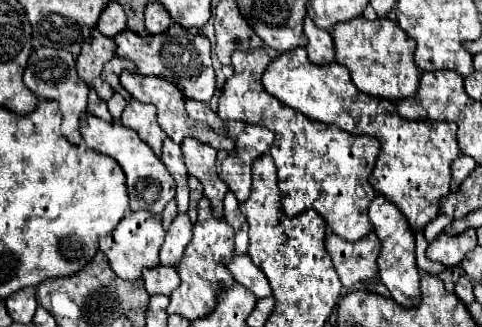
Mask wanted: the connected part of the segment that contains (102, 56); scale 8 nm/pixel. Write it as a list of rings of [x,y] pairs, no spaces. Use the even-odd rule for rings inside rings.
[[[92,29],[92,37],[82,45],[80,55],[76,57],[76,67],[78,67],[80,79],[86,85],[94,87],[98,97],[104,101],[108,101],[114,91],[106,81],[102,81],[100,71],[102,71],[102,65],[114,57],[114,53],[116,53],[114,39],[102,35],[98,29]]]

